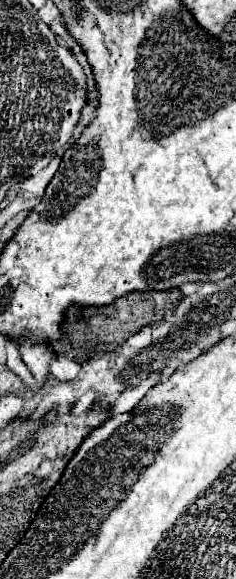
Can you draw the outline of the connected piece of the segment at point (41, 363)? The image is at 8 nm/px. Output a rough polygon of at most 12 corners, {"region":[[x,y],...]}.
{"region":[[30,337],[16,339],[22,361],[44,385],[52,351]]}

